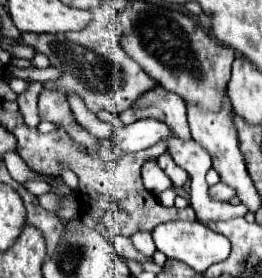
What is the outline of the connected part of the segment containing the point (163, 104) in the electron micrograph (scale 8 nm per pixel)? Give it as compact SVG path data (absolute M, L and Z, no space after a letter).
M155 86L153 90L145 92L129 110L125 110L121 114L121 124L137 122L141 118L157 118L165 122L177 138L181 140L191 138L189 124L187 124L187 108L183 98L175 96L173 92L167 92L161 86Z

